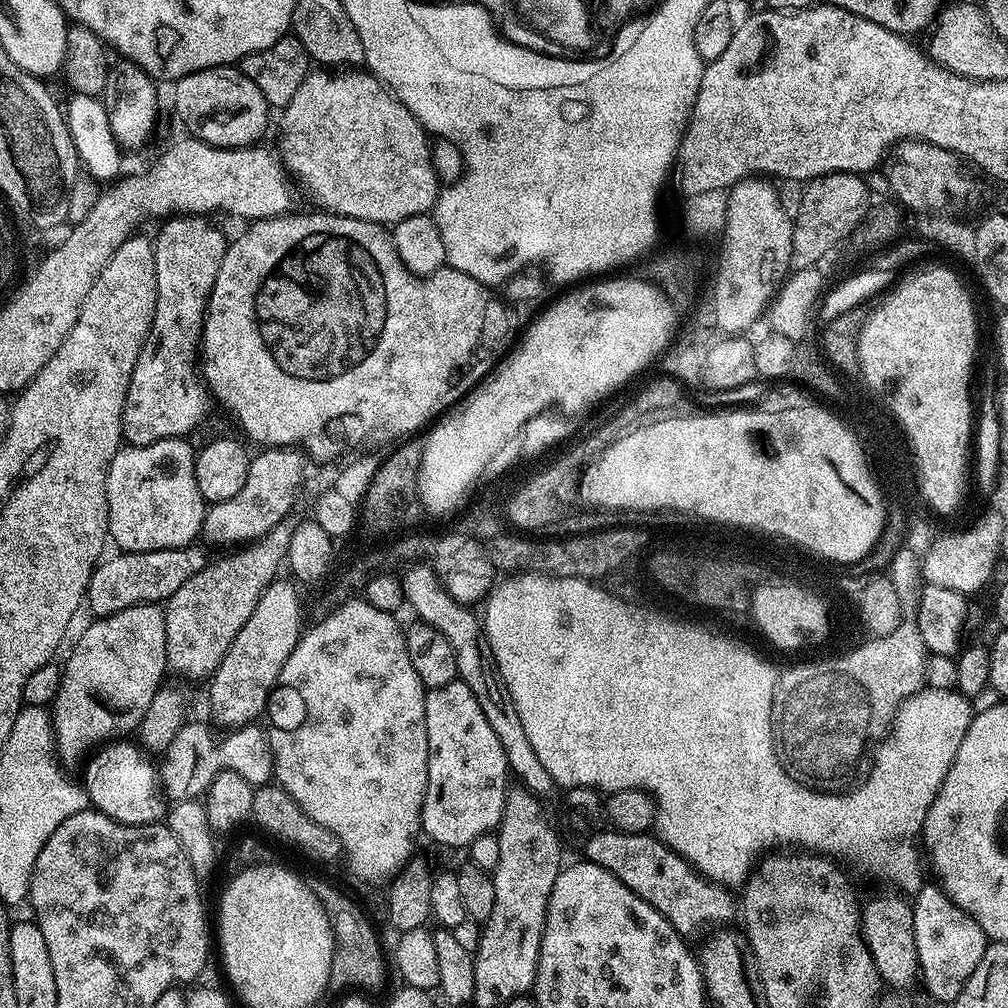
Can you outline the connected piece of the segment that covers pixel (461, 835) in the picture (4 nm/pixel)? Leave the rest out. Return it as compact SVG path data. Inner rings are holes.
M458 678L446 686L425 691L424 721L428 735L428 781L420 811L420 827L423 835L428 835L444 848L467 849L479 836L499 829L510 791L508 759L502 750L502 742L498 742L494 730L490 730L490 722L486 722L486 714L482 714L482 706L478 706L478 698L474 698L474 690Z

